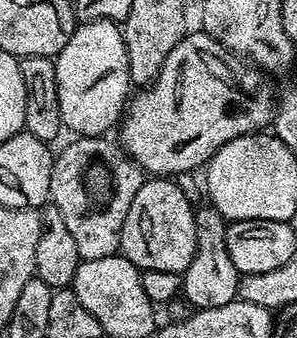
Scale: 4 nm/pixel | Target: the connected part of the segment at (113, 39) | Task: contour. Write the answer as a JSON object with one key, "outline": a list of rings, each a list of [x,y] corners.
{"outline":[[[114,21],[76,24],[69,43],[54,58],[57,71],[57,103],[63,129],[81,137],[103,137],[120,124],[133,84],[123,30]]]}

